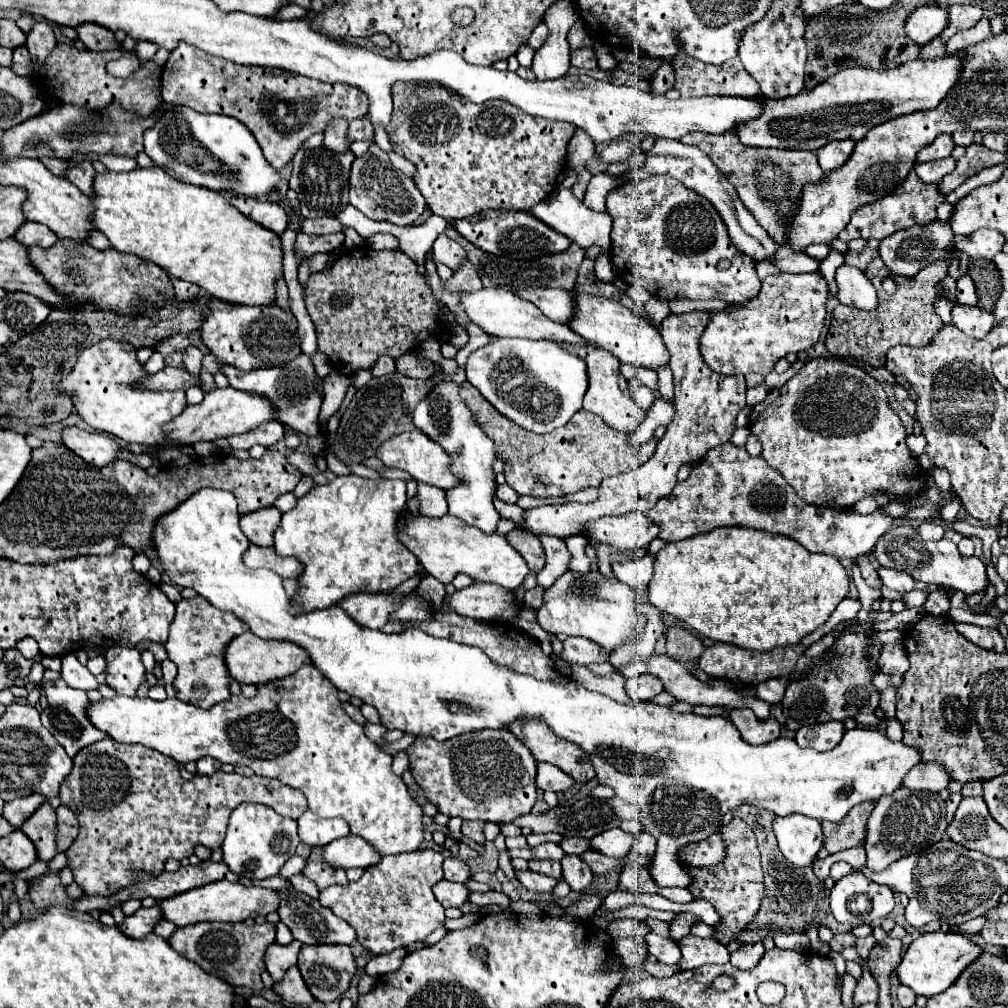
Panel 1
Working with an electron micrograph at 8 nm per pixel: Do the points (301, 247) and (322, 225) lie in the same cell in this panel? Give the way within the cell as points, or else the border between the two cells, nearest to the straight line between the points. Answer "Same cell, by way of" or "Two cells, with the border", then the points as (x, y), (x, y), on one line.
Two cells, with the border (300, 231), (302, 231), (304, 234), (318, 236), (332, 235), (338, 232), (346, 231)

